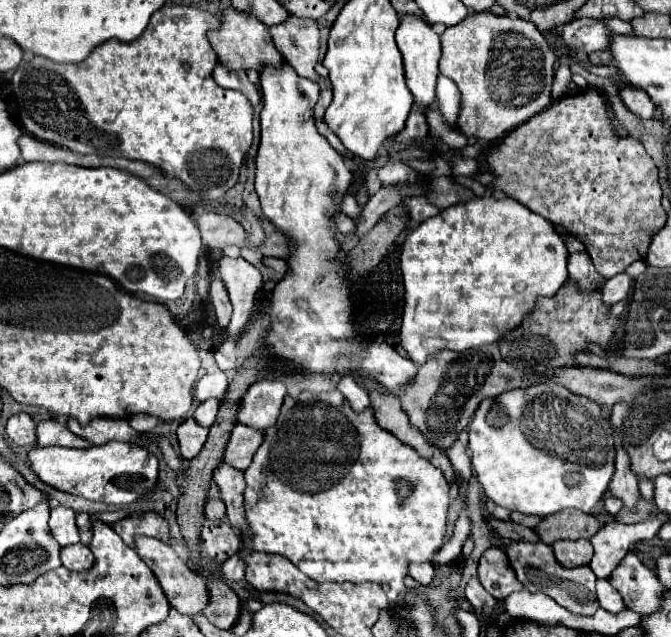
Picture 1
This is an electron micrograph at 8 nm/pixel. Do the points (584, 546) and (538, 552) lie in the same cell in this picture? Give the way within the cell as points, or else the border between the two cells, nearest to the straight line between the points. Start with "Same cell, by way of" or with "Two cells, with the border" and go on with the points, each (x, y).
Two cells, with the border (552, 546), (552, 550), (554, 551), (557, 561), (559, 561), (559, 563), (561, 563), (563, 567), (573, 568), (580, 567), (581, 565), (589, 566)

